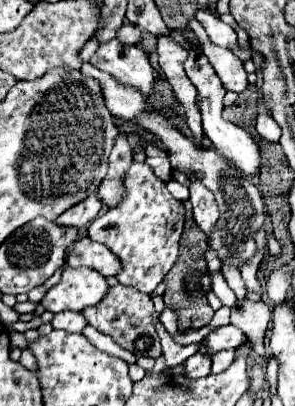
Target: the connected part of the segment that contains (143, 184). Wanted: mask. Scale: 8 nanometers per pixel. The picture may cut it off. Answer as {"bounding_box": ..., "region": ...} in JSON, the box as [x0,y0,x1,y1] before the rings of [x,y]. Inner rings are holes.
{"bounding_box":[88,163,184,293],"region":[[[132,163],[124,173],[124,199],[102,213],[88,227],[92,241],[104,243],[122,263],[116,279],[122,285],[152,293],[178,257],[178,241],[184,227],[184,205],[174,199],[146,163]]]}

